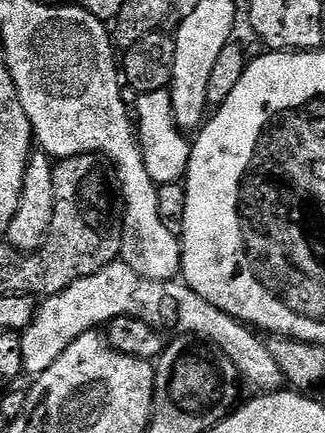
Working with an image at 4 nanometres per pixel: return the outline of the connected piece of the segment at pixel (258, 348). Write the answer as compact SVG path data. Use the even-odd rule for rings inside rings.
M120 260L95 272L95 276L75 280L75 284L63 292L52 294L36 307L32 324L21 334L24 373L36 376L47 372L47 368L67 352L76 338L96 331L116 318L138 318L166 336L192 336L202 343L216 346L225 353L227 360L231 360L231 364L235 364L242 379L257 389L254 391L277 392L286 385L283 372L279 372L279 364L275 364L275 356L271 356L268 345L260 342L256 338L258 335L245 323L207 304L207 300L186 286L184 281L160 282L140 278Z

